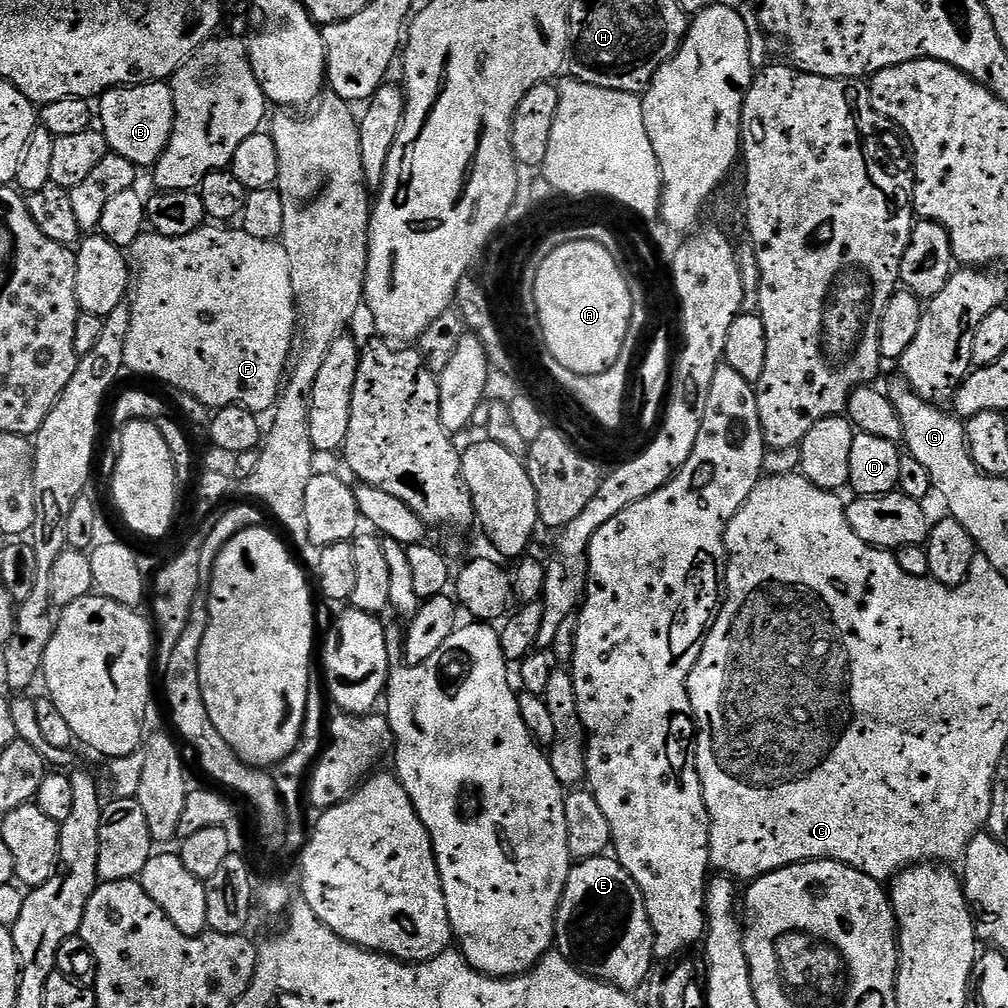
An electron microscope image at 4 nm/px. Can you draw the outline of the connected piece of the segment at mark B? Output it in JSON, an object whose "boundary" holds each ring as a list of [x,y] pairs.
{"boundary":[[[168,82],[129,84],[109,88],[98,100],[98,128],[104,133],[109,149],[126,158],[137,169],[151,169],[166,150],[174,126],[174,98]]]}

